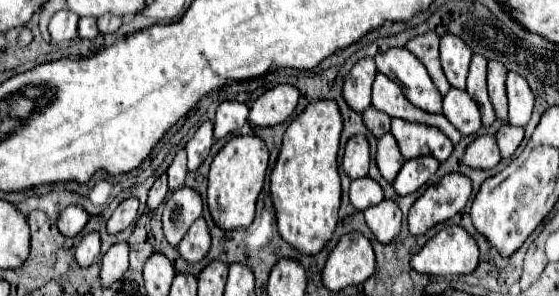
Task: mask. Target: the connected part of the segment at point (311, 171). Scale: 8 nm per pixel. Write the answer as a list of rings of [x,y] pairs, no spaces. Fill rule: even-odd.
[[[321,99],[309,103],[287,127],[277,163],[271,171],[271,199],[279,233],[287,243],[307,255],[319,253],[337,225],[341,205],[341,179],[337,165],[341,131],[343,115],[337,101]]]

